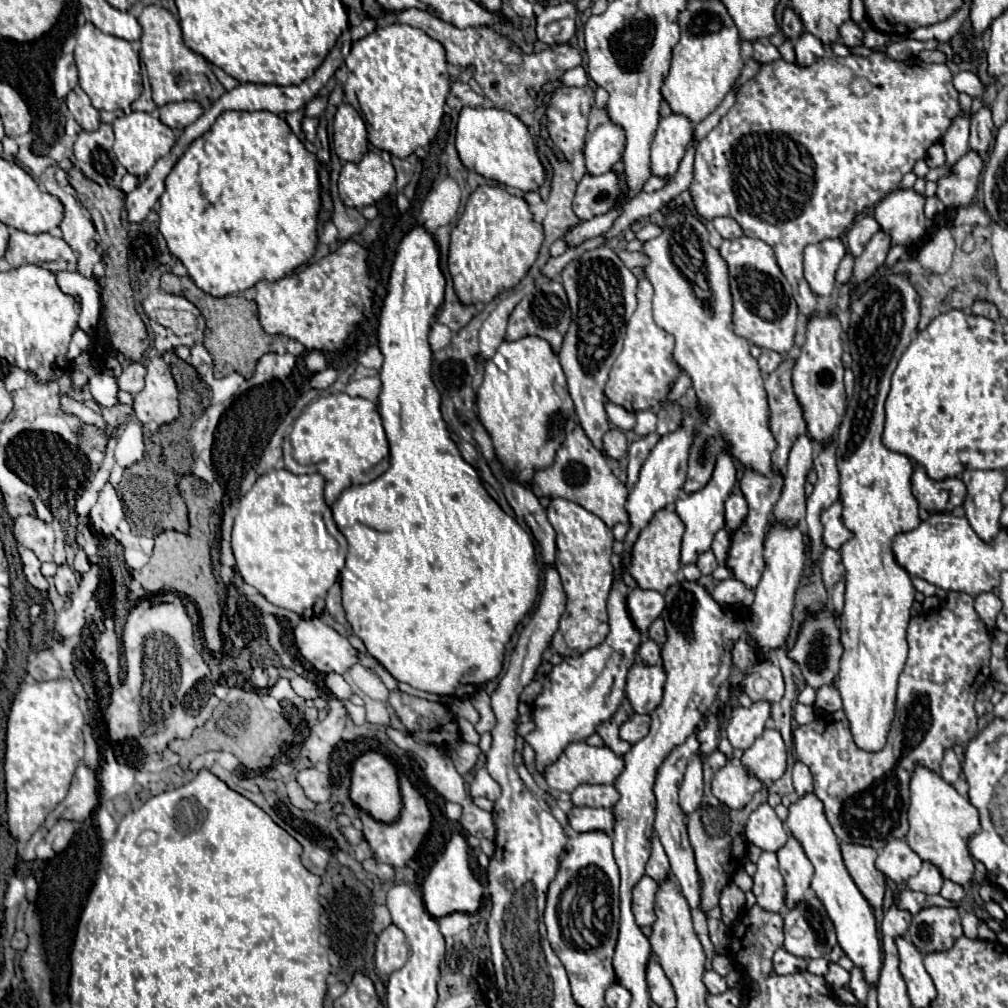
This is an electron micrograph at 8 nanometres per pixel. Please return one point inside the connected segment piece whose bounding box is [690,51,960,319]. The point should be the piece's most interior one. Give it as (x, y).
(833, 138)

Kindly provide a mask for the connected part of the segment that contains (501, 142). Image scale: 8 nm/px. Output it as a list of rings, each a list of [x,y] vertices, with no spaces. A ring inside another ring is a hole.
[[[464,107],[456,125],[456,151],[470,171],[484,179],[516,187],[520,191],[536,191],[544,183],[544,167],[536,155],[528,127],[510,111]]]

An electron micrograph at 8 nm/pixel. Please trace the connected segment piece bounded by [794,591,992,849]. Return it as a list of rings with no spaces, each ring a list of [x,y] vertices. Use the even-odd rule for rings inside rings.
[[[950,591],[950,607],[930,611],[910,619],[908,625],[908,659],[898,681],[896,695],[896,715],[888,731],[886,747],[870,753],[856,747],[850,723],[844,711],[818,715],[808,725],[798,725],[794,731],[796,757],[802,761],[814,779],[814,795],[824,805],[824,815],[834,829],[840,843],[866,845],[872,849],[882,849],[894,839],[904,839],[908,833],[908,807],[910,807],[910,777],[918,765],[938,773],[940,761],[946,749],[954,745],[966,747],[978,733],[974,701],[978,689],[990,677],[990,633],[982,619],[974,611],[974,599],[966,593]]]

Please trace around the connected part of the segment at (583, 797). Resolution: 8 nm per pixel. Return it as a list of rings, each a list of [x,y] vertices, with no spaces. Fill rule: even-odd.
[[[580,785],[572,793],[574,807],[614,807],[618,791],[614,785]]]

